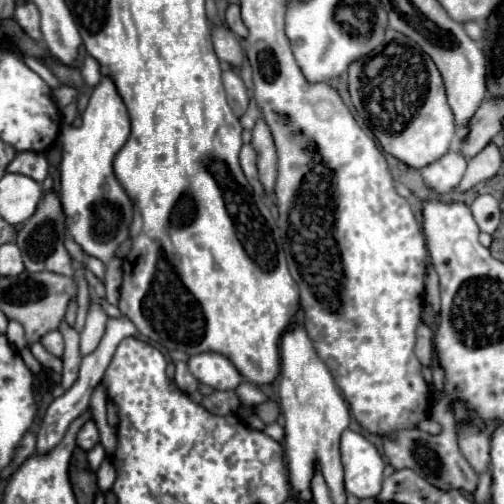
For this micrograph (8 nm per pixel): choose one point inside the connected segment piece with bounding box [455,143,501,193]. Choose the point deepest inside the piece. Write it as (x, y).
(486, 163)

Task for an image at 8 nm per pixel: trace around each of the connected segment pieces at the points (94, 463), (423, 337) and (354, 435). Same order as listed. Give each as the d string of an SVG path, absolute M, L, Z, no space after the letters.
M97 445L97 447L93 447L93 449L87 453L87 459L89 459L89 465L91 465L93 471L99 469L99 465L101 465L101 461L103 461L105 457L107 457L107 453L105 453L103 445Z
M425 323L417 327L417 343L415 343L417 359L427 367L433 361L433 331Z
M345 429L341 435L341 461L345 467L347 493L367 499L381 491L383 459L375 445L357 431Z

